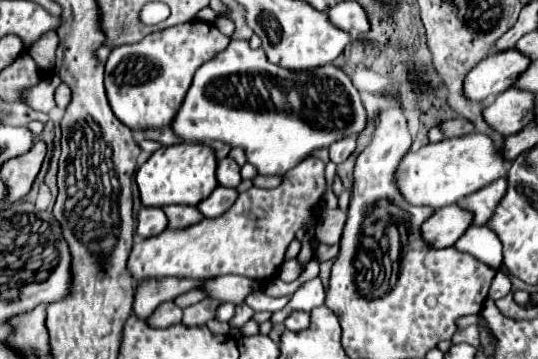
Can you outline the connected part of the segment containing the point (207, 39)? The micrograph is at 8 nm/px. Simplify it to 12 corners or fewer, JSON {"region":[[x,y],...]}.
{"region":[[191,21],[115,47],[105,89],[133,131],[169,127],[229,41]]}

